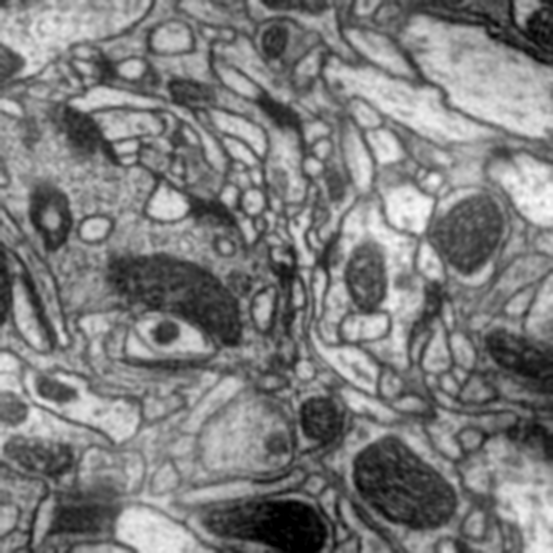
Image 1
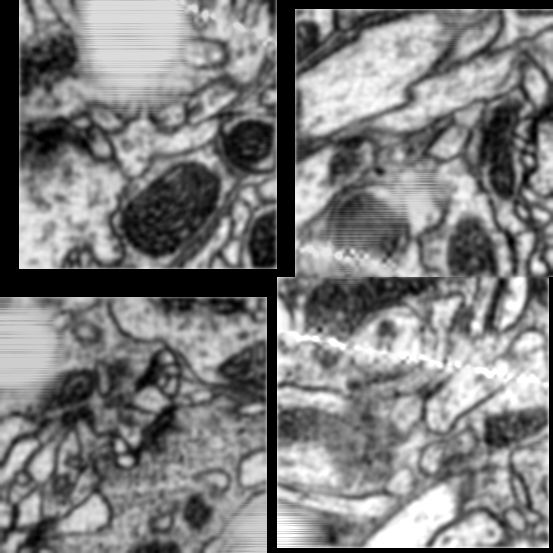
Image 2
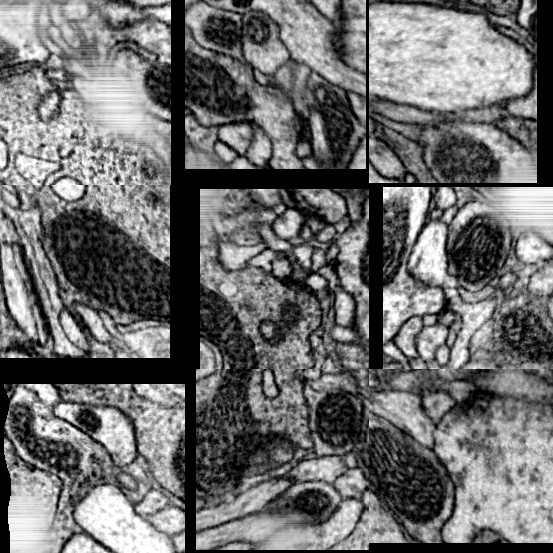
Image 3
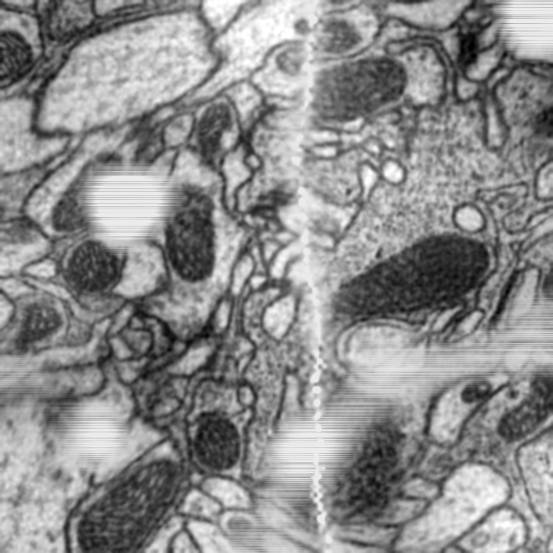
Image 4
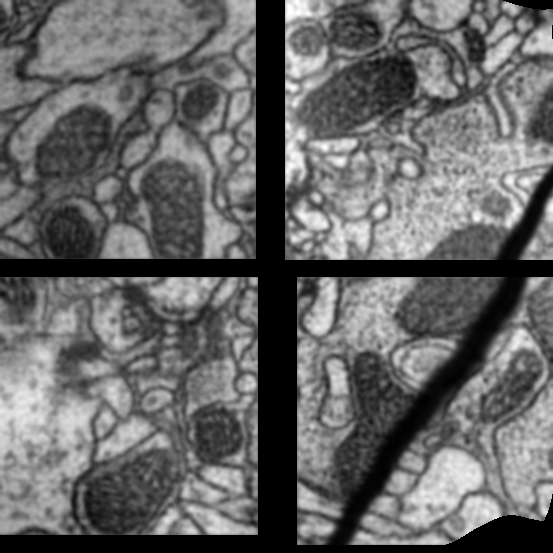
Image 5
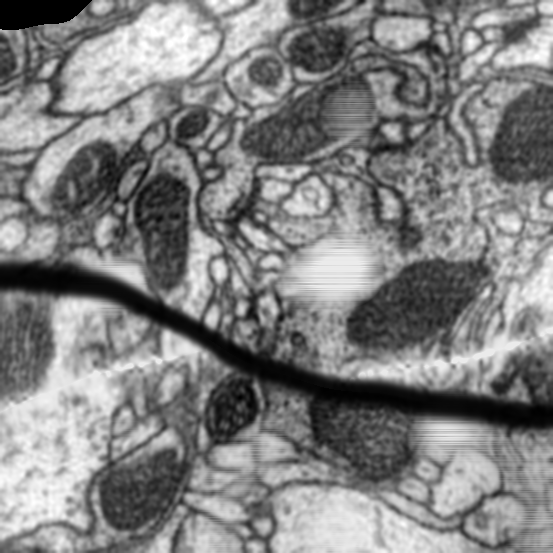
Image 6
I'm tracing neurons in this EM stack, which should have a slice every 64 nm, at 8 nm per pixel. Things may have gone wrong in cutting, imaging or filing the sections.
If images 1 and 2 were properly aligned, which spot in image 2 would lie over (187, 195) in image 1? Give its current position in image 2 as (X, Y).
(74, 508)

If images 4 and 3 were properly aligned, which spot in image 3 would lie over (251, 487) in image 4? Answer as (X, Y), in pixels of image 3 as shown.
(305, 461)

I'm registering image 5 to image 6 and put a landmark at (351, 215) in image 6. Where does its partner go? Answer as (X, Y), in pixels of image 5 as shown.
(396, 181)

